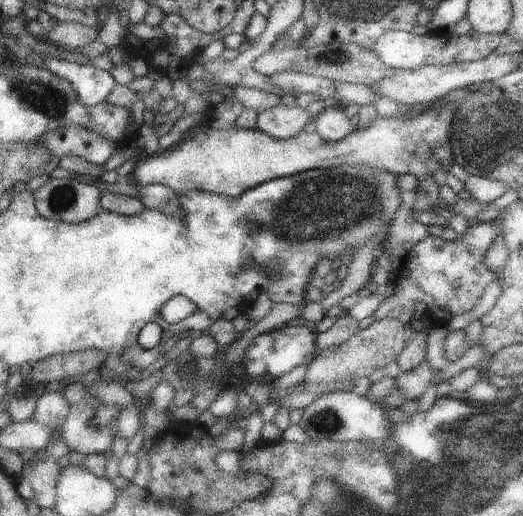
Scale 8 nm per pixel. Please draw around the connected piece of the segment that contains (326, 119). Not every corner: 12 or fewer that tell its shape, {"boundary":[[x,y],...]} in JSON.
{"boundary":[[344,106],[314,116],[315,132],[327,142],[352,133]]}

